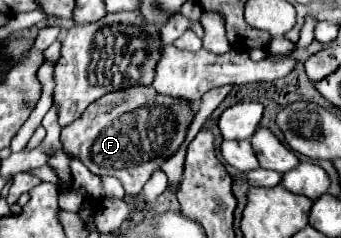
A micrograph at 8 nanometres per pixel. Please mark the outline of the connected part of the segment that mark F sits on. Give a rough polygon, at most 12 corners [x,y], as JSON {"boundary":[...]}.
{"boundary":[[153,87],[103,95],[63,149],[139,193],[197,105]]}

